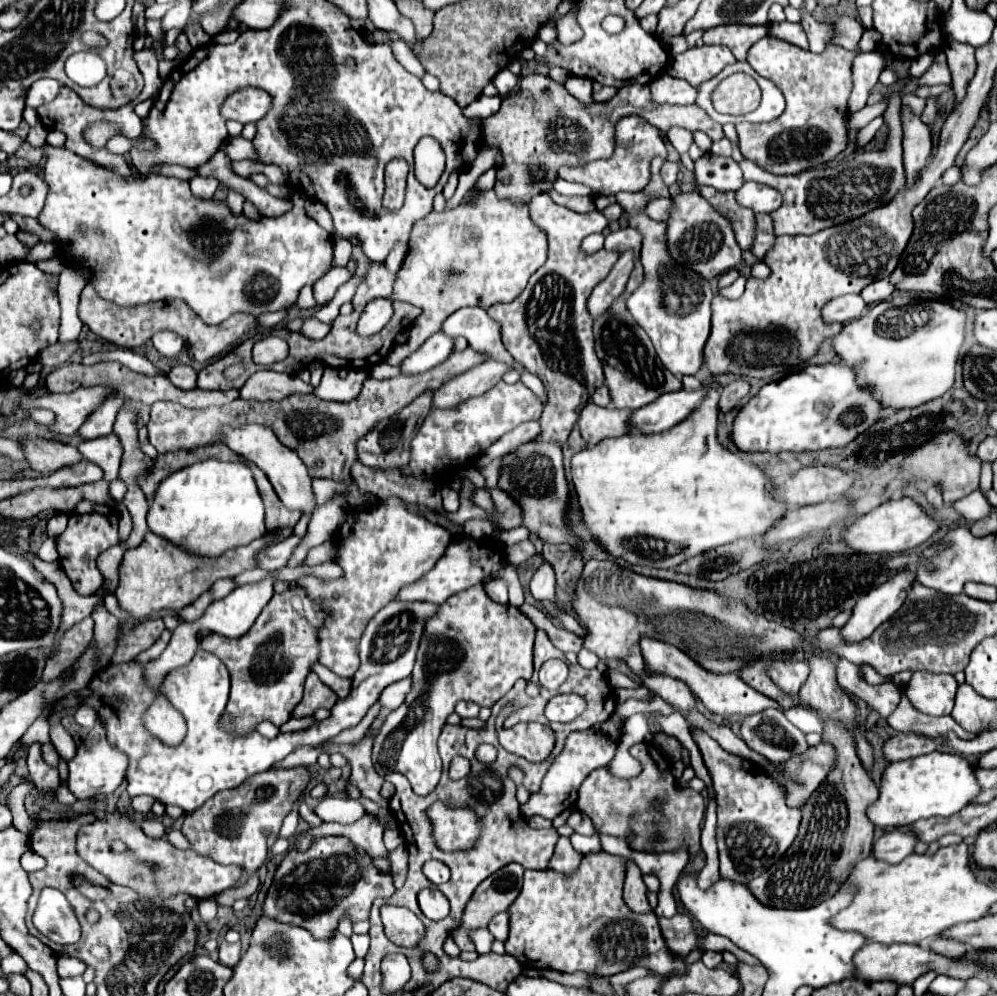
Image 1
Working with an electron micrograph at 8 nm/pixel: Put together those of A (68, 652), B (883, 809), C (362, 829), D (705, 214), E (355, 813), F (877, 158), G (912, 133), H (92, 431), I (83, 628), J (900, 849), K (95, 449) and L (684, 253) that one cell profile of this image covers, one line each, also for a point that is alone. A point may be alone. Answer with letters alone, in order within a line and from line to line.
A I
B
C
D L
E
F
G
H
J
K

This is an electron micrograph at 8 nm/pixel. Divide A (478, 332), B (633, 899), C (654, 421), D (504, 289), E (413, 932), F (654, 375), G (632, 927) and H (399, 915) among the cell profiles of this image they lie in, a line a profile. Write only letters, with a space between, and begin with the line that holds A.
A
B
C
D
E H
F
G

